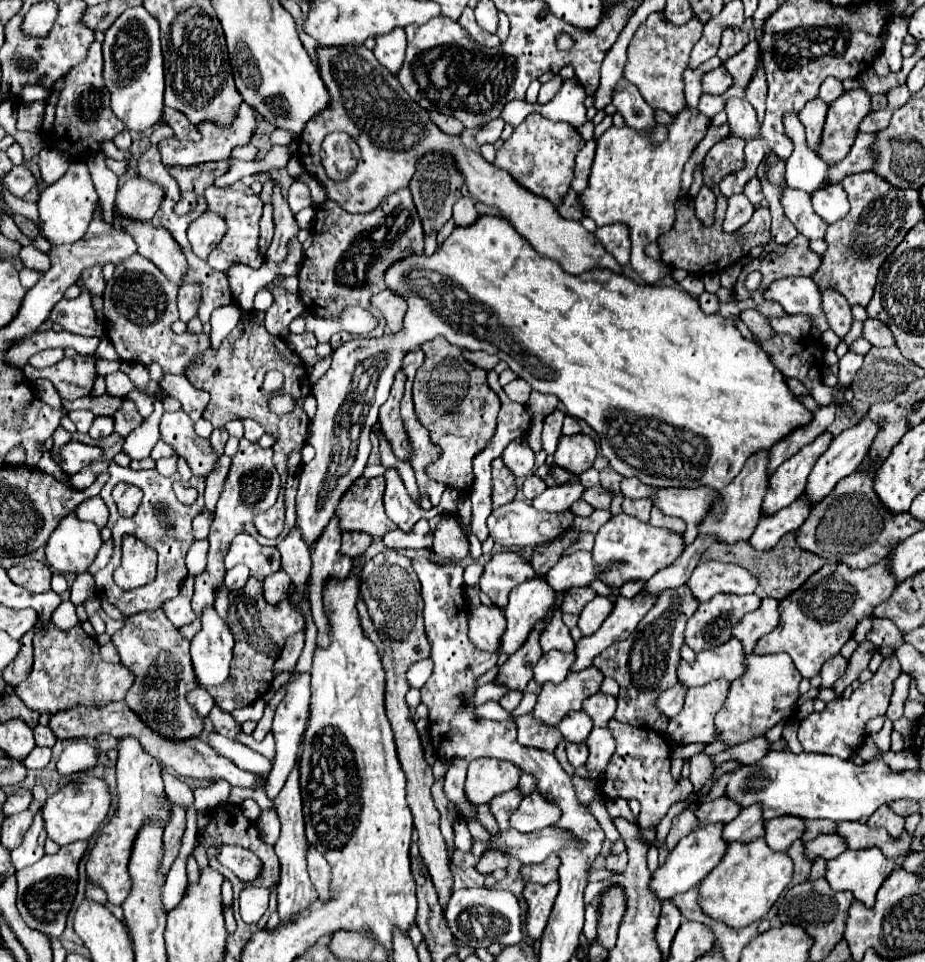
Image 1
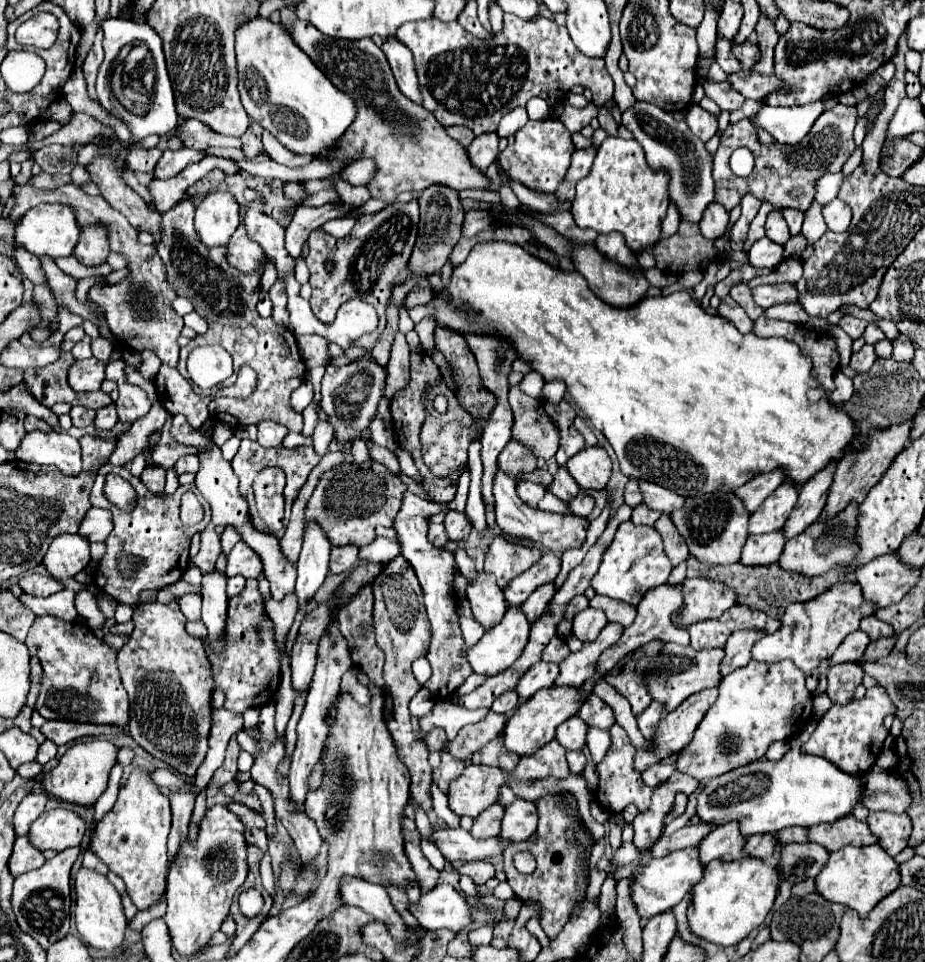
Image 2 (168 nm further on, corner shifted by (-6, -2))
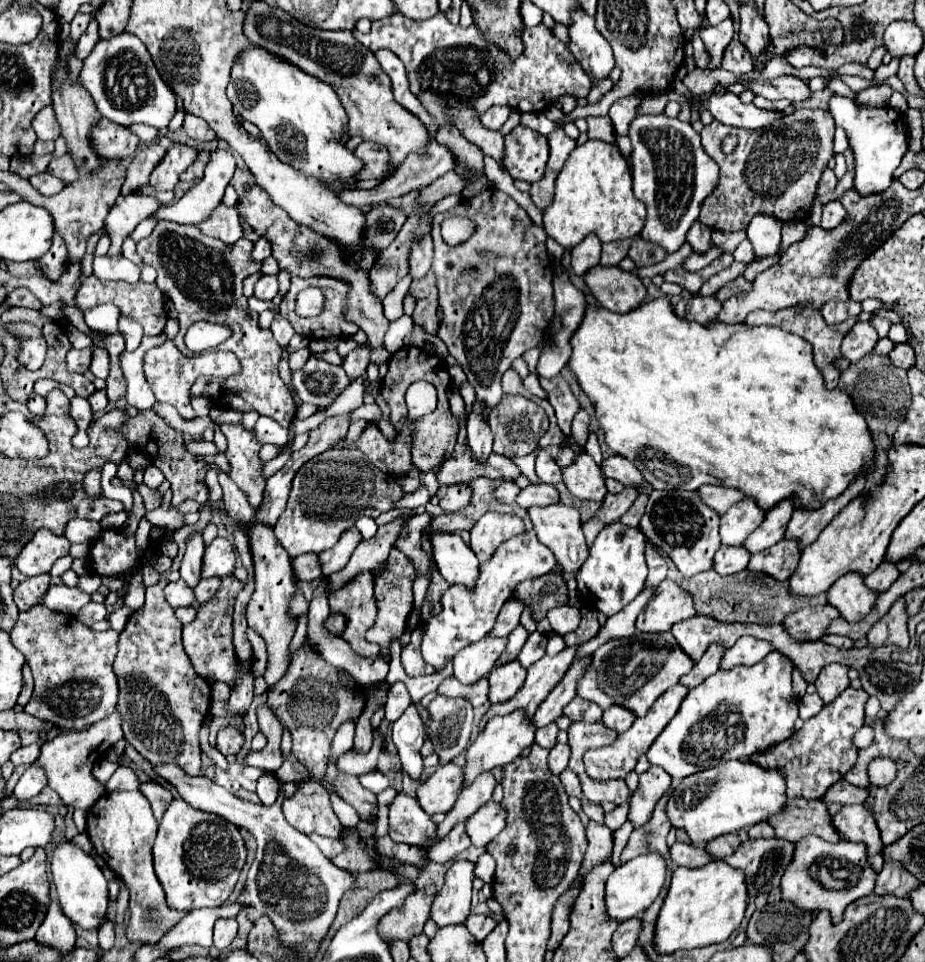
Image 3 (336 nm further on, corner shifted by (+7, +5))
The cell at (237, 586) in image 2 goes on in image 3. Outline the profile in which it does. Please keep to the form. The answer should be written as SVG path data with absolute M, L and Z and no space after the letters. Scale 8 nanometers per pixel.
M210 577L210 579L202 579L198 583L198 587L194 589L194 595L196 595L196 601L198 603L204 603L208 599L212 599L216 595L216 591L220 589L220 577Z

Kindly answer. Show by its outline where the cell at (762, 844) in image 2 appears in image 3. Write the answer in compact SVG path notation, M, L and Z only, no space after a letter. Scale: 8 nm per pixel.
M736 833L730 835L720 835L718 839L712 839L710 843L706 843L706 849L716 857L716 859L726 859L730 857L738 847L740 847L740 837Z

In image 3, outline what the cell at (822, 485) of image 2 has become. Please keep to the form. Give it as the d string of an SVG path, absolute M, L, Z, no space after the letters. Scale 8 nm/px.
M786 499L784 503L778 503L774 505L766 519L762 521L762 525L746 539L744 547L750 551L750 553L758 553L758 551L764 551L768 547L772 547L774 543L778 543L782 537L784 537L784 531L786 531L786 523L790 521L790 515L794 511L794 499Z

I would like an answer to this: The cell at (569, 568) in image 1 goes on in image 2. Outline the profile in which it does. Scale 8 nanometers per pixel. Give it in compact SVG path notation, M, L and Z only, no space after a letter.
M545 584L545 586L539 586L539 588L527 598L525 604L521 604L523 614L527 614L527 620L529 620L529 622L535 622L535 620L541 616L545 604L551 600L553 594L555 594L553 584Z

